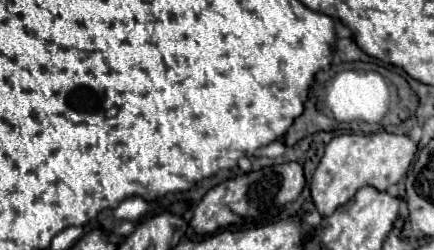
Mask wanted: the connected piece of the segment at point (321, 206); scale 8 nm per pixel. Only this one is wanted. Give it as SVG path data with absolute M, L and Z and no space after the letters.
M379 130L375 134L343 134L335 136L327 146L325 154L313 174L311 198L321 216L329 216L341 204L347 204L355 192L363 186L375 186L387 190L397 184L409 170L417 154L417 142L405 134L389 134Z

